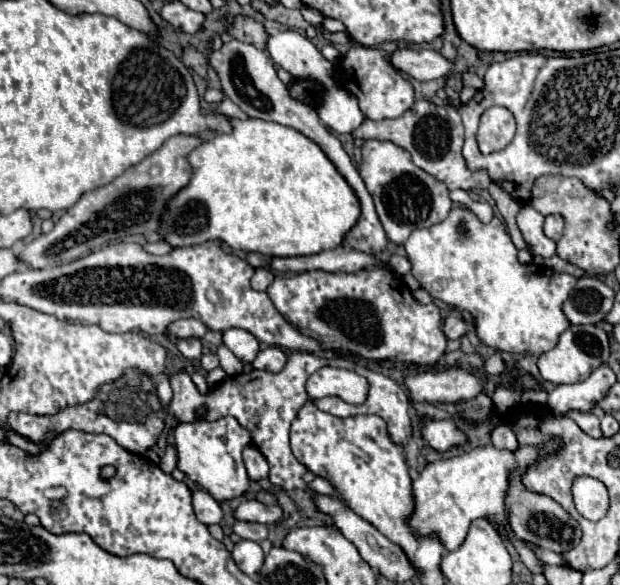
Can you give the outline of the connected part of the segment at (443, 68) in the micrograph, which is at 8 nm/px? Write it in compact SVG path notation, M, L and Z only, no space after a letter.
M402 48L392 52L390 62L394 68L406 72L416 80L434 80L452 72L452 64L434 50Z

